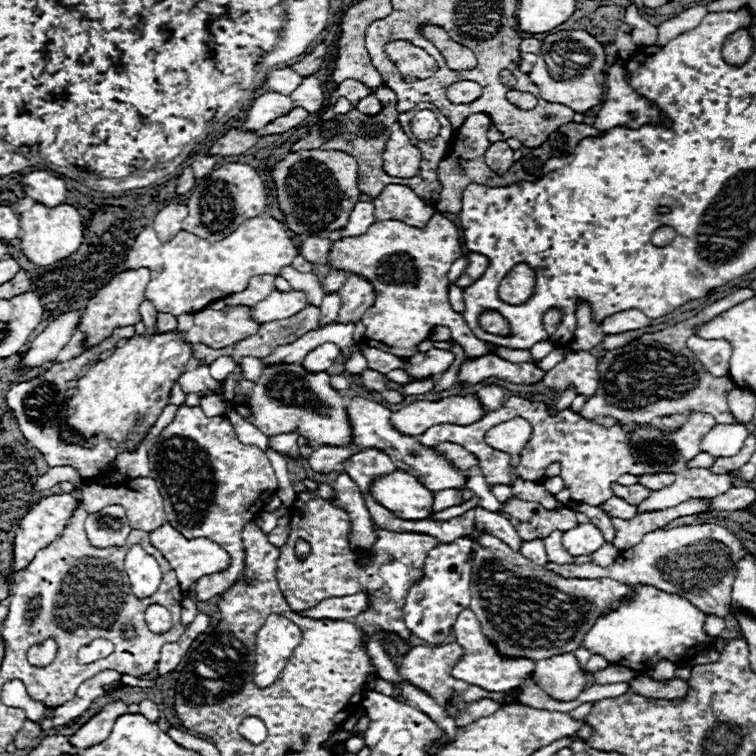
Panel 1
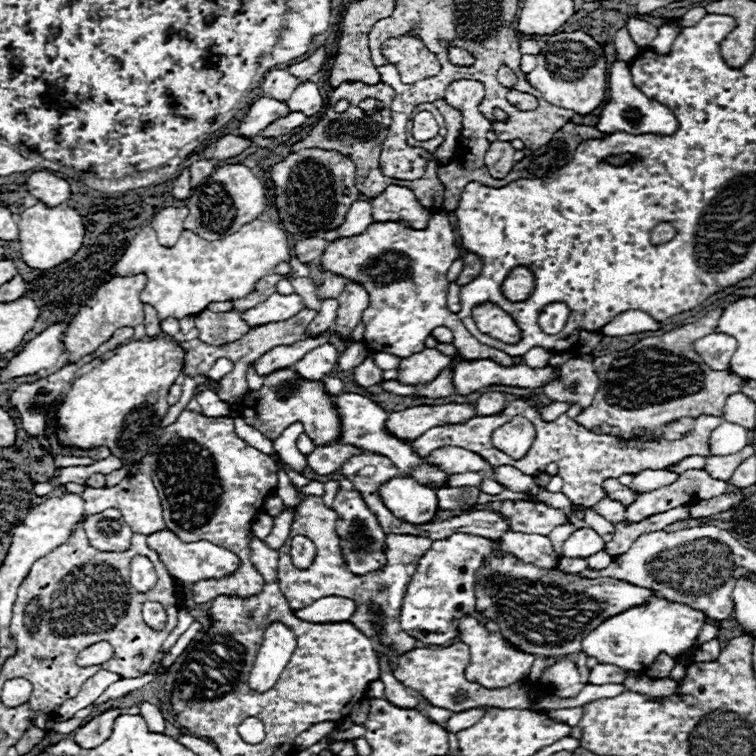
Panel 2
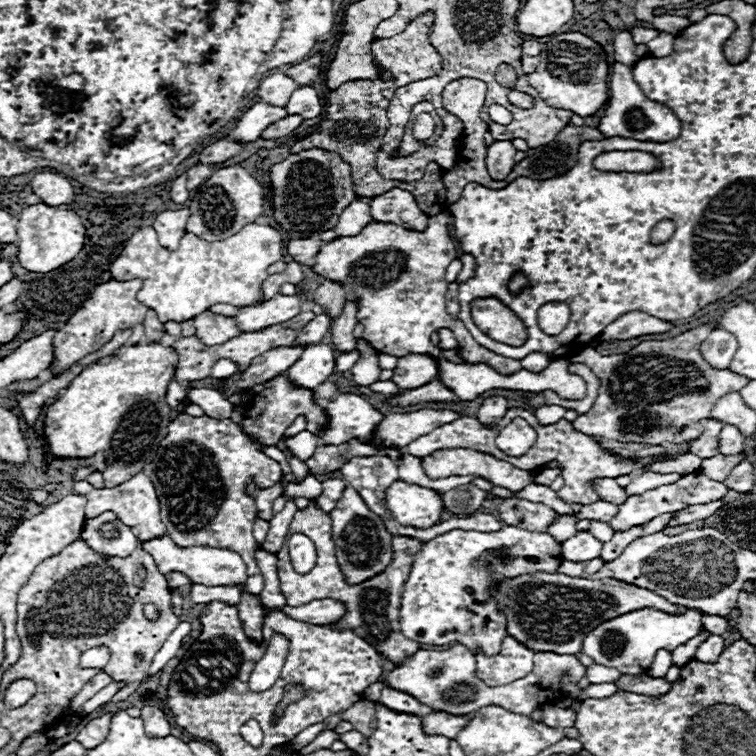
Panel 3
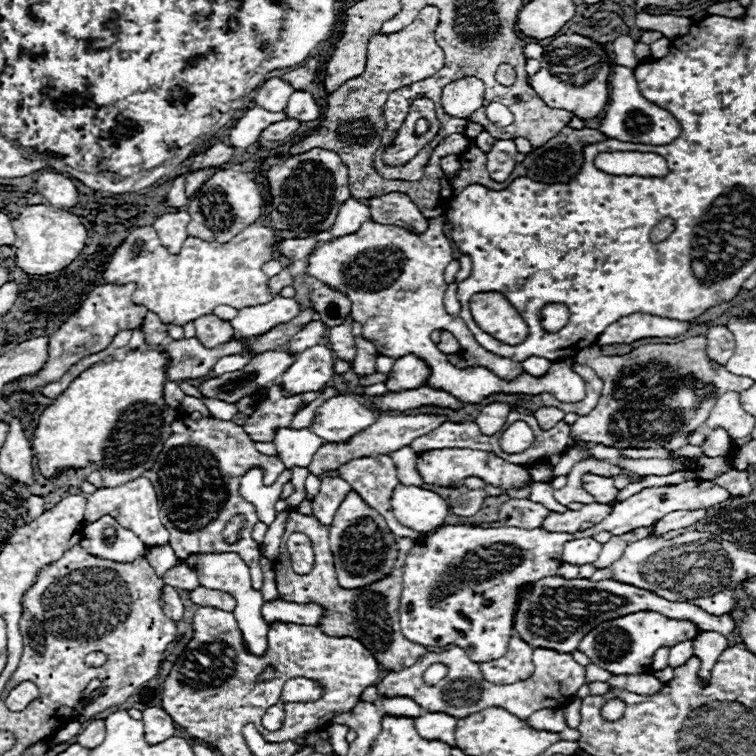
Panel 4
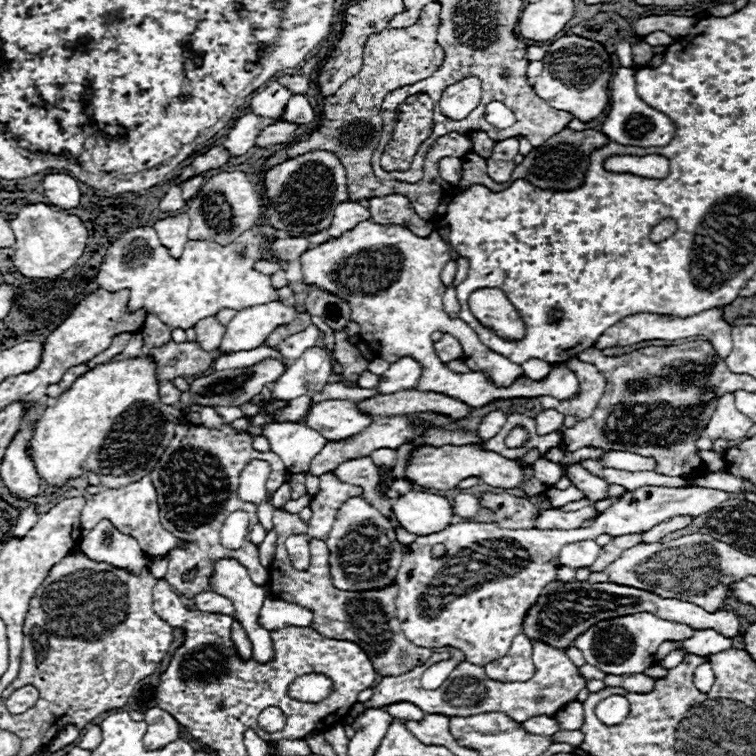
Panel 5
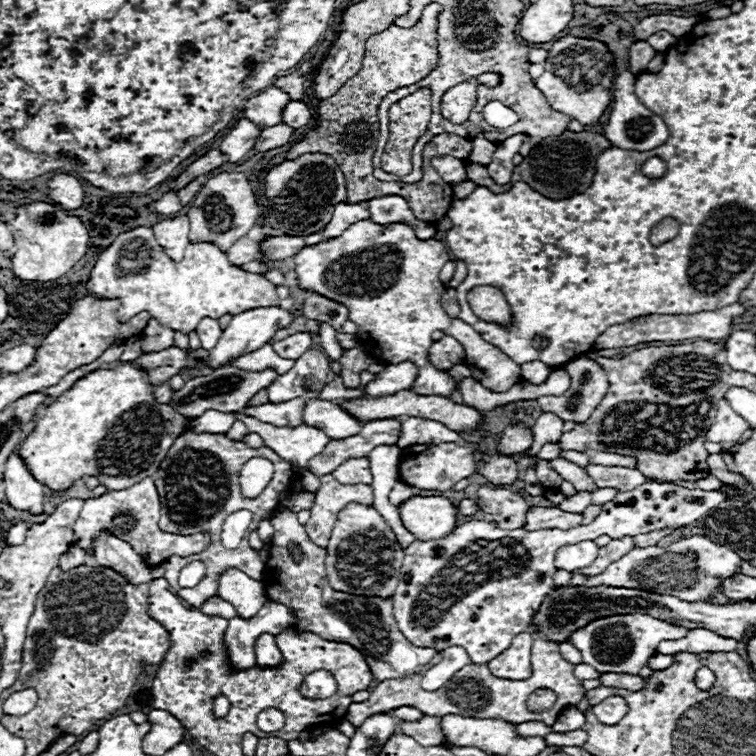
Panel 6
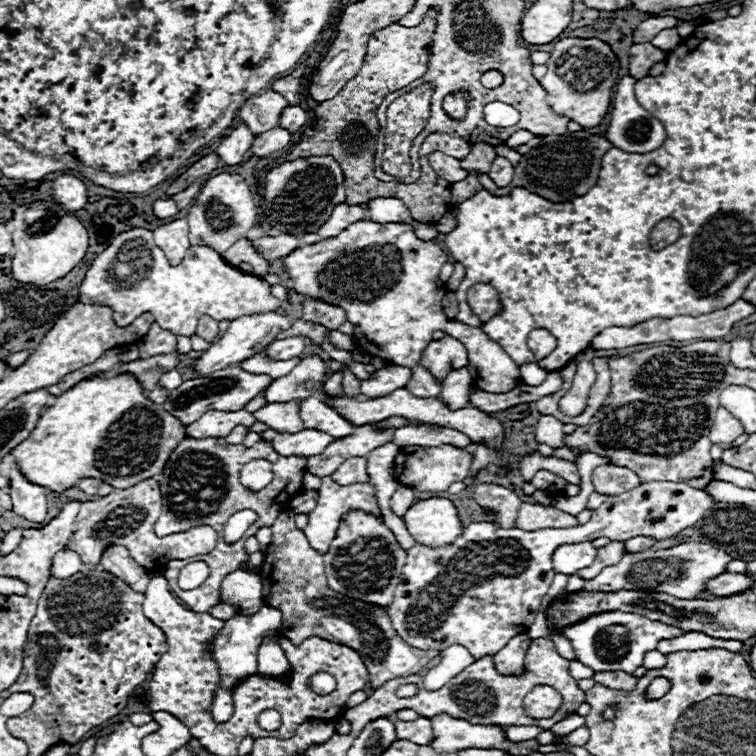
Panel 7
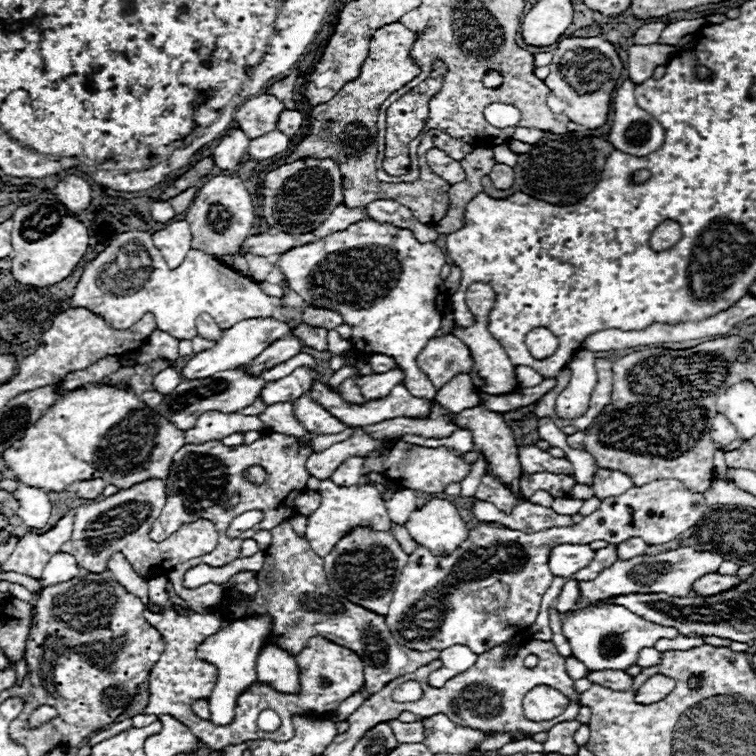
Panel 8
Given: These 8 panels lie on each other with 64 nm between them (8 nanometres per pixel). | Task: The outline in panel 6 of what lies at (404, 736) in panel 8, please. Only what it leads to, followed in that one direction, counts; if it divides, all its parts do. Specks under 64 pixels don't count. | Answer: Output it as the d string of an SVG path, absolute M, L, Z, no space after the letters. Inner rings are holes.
M422 716L416 722L400 722L400 732L414 738L422 746L440 744L442 732L440 732L440 718L438 716Z

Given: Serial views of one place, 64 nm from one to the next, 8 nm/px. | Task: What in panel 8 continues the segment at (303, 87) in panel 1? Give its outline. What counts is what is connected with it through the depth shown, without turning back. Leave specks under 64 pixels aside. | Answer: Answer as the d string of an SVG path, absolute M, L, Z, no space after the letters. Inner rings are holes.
M284 110L280 114L280 118L278 118L278 126L276 128L280 132L284 132L288 138L292 138L298 132L300 126L302 126L302 114L298 110Z

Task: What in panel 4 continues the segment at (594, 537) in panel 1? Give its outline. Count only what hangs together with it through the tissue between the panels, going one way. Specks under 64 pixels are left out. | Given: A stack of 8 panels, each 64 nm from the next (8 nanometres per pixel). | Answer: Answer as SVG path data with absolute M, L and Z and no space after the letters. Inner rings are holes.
M580 538L580 540L566 542L562 550L562 562L574 564L574 566L592 564L598 558L600 548L602 544L598 544L594 538Z

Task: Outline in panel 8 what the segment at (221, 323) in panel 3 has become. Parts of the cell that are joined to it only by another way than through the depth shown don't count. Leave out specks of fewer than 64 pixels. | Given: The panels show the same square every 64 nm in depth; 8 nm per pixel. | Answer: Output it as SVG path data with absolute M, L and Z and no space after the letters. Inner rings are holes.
M200 314L198 320L196 320L196 330L198 330L198 336L200 338L206 338L206 340L218 340L222 336L222 330L218 328L218 324L208 316L208 314Z

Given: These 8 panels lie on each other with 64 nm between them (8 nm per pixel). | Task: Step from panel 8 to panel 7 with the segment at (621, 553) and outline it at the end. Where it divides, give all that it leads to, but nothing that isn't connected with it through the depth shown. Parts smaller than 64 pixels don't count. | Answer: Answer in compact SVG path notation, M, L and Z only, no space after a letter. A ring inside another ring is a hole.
M636 536L636 538L626 540L624 550L626 550L626 554L632 554L632 552L644 552L644 550L648 550L652 546L654 546L654 540L644 538L644 536Z

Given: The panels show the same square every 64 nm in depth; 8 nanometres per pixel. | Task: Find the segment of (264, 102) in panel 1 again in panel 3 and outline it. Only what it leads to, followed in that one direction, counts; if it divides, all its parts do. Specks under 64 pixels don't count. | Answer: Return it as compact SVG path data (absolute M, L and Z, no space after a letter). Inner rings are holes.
M256 102L250 110L244 112L244 116L238 120L232 138L240 144L248 144L254 142L262 136L262 130L266 130L274 120L282 120L286 118L288 112L286 108L272 108L268 104Z

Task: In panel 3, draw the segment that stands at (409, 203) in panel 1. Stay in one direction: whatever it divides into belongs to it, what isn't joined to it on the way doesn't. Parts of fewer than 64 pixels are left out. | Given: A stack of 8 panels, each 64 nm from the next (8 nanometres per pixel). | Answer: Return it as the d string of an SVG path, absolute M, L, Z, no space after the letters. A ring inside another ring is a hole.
M400 188L370 198L370 214L376 222L390 222L418 232L426 230L428 224L428 216L418 208L414 196Z

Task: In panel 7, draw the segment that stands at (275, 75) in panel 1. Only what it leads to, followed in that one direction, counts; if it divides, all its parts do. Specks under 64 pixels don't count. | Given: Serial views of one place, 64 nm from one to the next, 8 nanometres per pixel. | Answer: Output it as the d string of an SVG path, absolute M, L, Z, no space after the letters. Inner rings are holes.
M264 92L260 96L252 96L246 104L238 110L238 118L250 128L252 134L262 134L270 128L278 126L280 114L286 108L286 100L278 92Z

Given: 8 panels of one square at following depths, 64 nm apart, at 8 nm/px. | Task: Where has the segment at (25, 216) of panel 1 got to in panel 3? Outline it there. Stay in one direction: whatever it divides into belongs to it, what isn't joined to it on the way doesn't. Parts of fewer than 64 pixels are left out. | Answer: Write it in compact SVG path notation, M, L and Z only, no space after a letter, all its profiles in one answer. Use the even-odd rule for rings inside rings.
M34 204L20 212L16 220L18 232L18 262L30 272L52 272L74 260L84 246L86 228L80 216L72 210L60 210L46 204Z

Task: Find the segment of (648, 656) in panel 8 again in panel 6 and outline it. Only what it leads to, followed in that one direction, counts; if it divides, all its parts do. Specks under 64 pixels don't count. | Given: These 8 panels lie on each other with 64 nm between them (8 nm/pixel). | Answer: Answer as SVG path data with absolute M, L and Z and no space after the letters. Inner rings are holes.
M654 652L648 660L648 668L652 668L652 670L662 670L662 668L668 668L670 664L672 664L672 656L664 656L658 652Z

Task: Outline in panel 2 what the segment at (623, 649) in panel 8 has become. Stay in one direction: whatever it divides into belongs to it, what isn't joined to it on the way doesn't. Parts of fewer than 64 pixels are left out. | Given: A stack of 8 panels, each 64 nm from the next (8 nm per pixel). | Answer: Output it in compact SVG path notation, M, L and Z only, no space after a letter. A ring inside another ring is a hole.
M654 598L642 606L630 608L614 618L604 620L594 632L582 640L582 652L594 656L600 664L614 664L626 672L638 672L648 668L660 652L676 658L680 652L688 650L696 640L700 628L704 626L706 616L700 610L694 610L684 604L674 604L660 598Z

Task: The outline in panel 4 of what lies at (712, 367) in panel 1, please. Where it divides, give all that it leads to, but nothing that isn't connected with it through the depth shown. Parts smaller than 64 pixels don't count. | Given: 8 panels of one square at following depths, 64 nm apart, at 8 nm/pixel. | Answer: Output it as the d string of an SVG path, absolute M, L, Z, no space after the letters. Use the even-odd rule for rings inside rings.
M710 326L706 330L706 340L708 340L708 348L706 348L708 356L714 362L726 366L726 362L730 360L732 352L734 352L734 336L732 336L732 332L726 326Z

